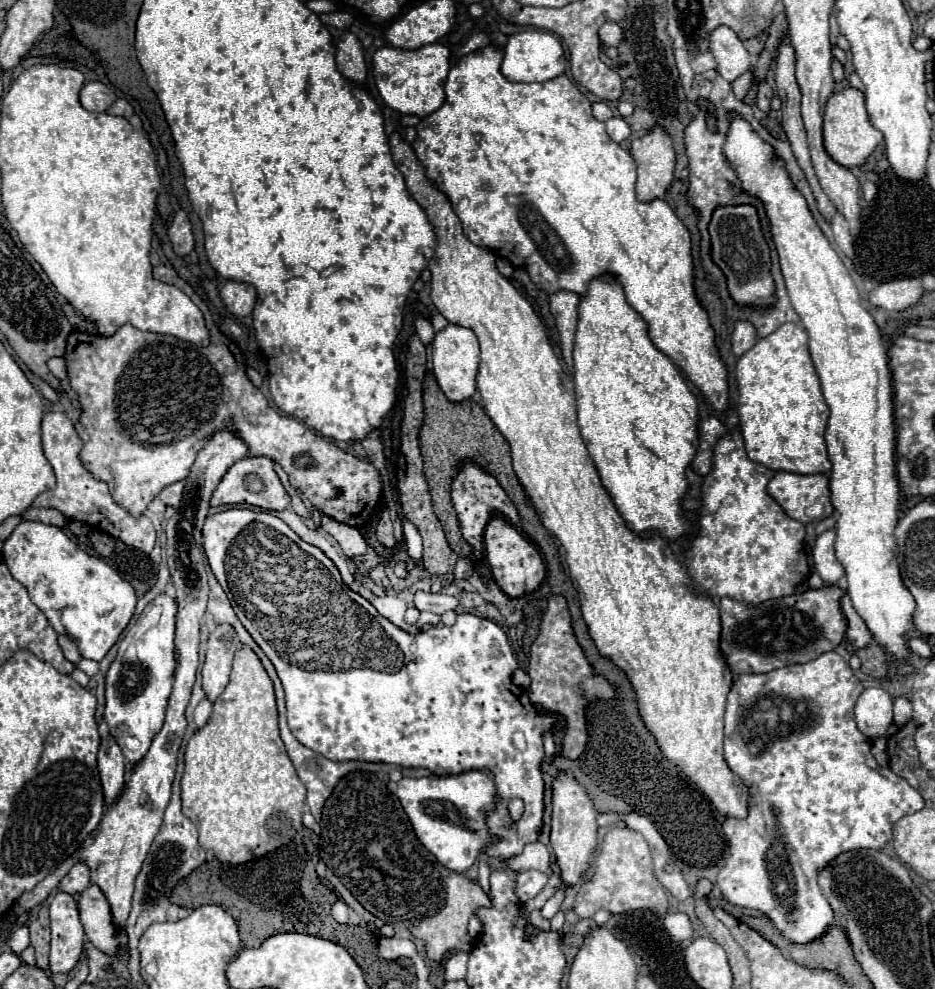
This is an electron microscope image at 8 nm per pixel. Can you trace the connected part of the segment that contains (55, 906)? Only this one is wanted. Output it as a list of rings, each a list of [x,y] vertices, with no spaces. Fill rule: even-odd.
[[[59,892],[51,902],[51,956],[49,970],[69,972],[81,958],[85,932],[79,922],[77,902],[71,894]]]

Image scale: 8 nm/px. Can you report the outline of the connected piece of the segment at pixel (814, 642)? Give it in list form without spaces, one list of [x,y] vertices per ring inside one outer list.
[[[825,584],[817,590],[807,590],[803,594],[783,596],[777,600],[767,600],[759,606],[745,606],[733,598],[721,598],[721,650],[727,654],[727,664],[733,670],[733,674],[759,674],[759,672],[771,672],[783,666],[791,664],[805,664],[809,660],[815,660],[817,656],[835,650],[843,640],[847,632],[847,620],[841,612],[841,600],[845,596],[845,590],[837,584]]]

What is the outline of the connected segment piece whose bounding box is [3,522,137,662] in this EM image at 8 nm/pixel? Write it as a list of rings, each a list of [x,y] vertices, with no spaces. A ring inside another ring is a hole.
[[[21,522],[5,540],[3,558],[55,632],[69,636],[83,658],[101,662],[135,612],[133,588],[109,564],[83,552],[61,528],[41,522]]]

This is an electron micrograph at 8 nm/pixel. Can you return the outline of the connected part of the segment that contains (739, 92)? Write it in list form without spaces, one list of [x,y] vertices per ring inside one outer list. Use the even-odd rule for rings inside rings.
[[[745,72],[745,74],[741,74],[741,76],[733,82],[733,92],[735,92],[735,96],[737,96],[739,100],[743,100],[743,96],[747,94],[747,90],[749,90],[749,86],[751,86],[751,80],[753,80],[753,74],[751,74],[751,72]]]

